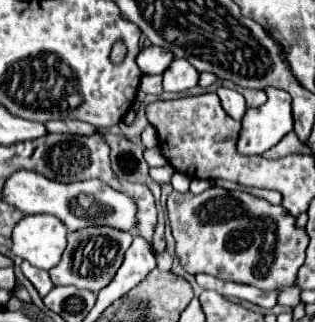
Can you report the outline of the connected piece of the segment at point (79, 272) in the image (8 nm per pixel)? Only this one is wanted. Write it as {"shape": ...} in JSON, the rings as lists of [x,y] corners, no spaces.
{"shape":[[[83,228],[79,232],[69,232],[63,258],[55,268],[49,270],[49,276],[55,286],[77,286],[99,292],[117,274],[131,240],[133,236],[129,232],[115,232],[115,228]]]}

